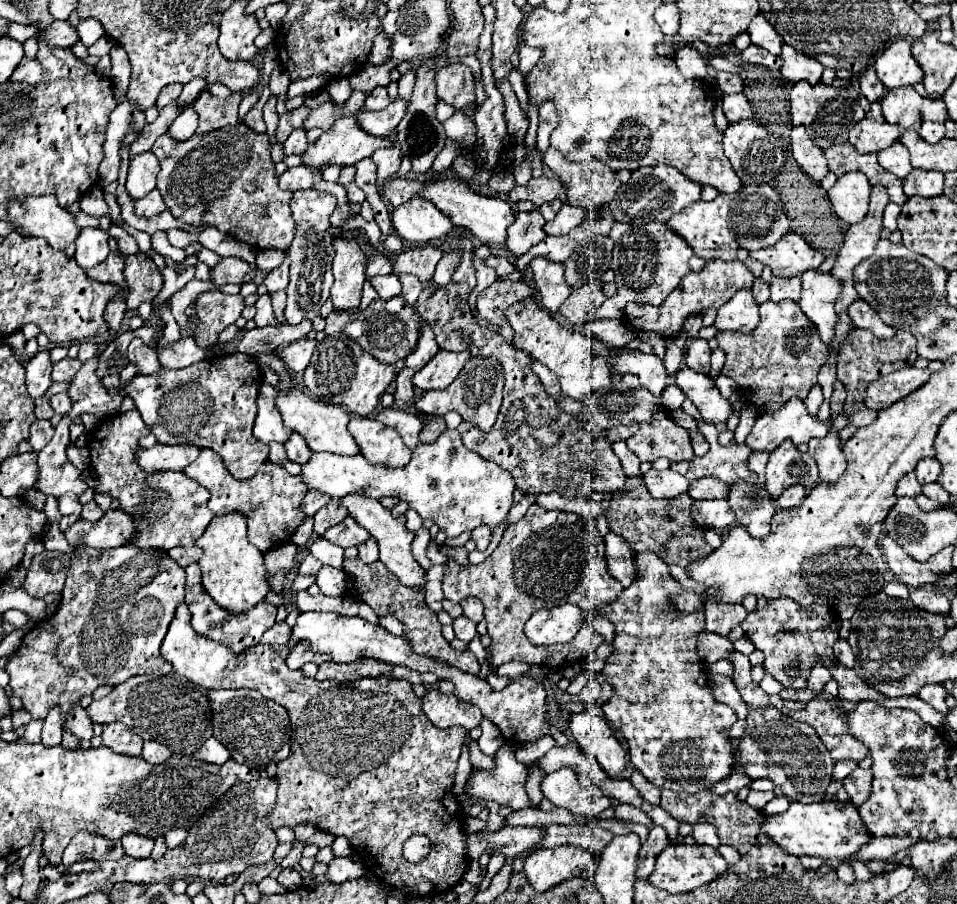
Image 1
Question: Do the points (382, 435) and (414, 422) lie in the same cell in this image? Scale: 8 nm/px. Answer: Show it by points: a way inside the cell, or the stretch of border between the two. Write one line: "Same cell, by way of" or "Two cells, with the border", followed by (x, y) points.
Two cells, with the border (374, 419), (382, 422), (385, 426), (394, 428), (401, 435), (403, 442), (412, 449)

